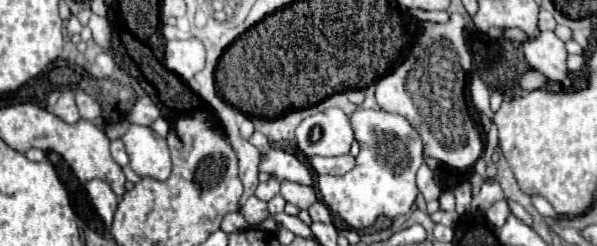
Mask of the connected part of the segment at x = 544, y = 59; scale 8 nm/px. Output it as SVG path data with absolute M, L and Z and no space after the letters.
M542 31L536 39L524 41L522 51L528 65L542 71L550 79L560 81L568 75L564 43L554 35L554 31Z

